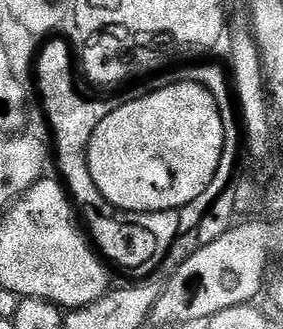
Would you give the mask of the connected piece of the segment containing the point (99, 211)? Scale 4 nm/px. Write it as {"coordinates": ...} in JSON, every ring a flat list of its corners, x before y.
{"coordinates":[[48,41,37,55,37,82,39,78,43,106,47,109,47,118,51,121,52,132,55,133,53,158,54,161,55,158,59,161,59,170,63,173,61,181,68,195,77,203,82,221,84,218,91,225,89,238,97,247,98,253,112,267,120,266,131,274,151,276,151,273,166,260,175,237,181,234,180,211,129,212,109,204,109,200,101,196,97,184,93,184,93,176,89,176,87,149,93,132,97,132,97,124,101,124,101,120,109,116,113,106,107,102,90,102,75,91,75,82,71,79,71,54,67,51,66,44,50,42]]}

